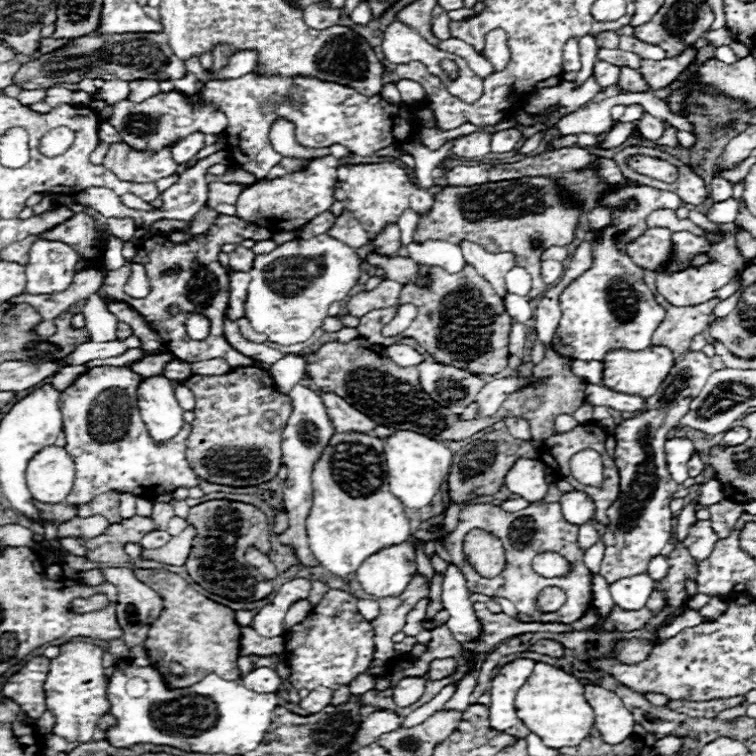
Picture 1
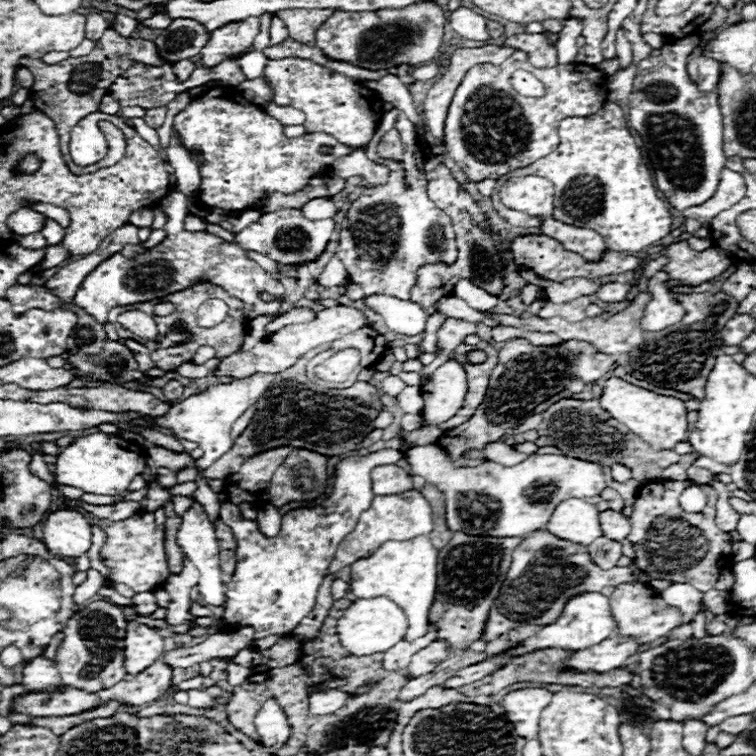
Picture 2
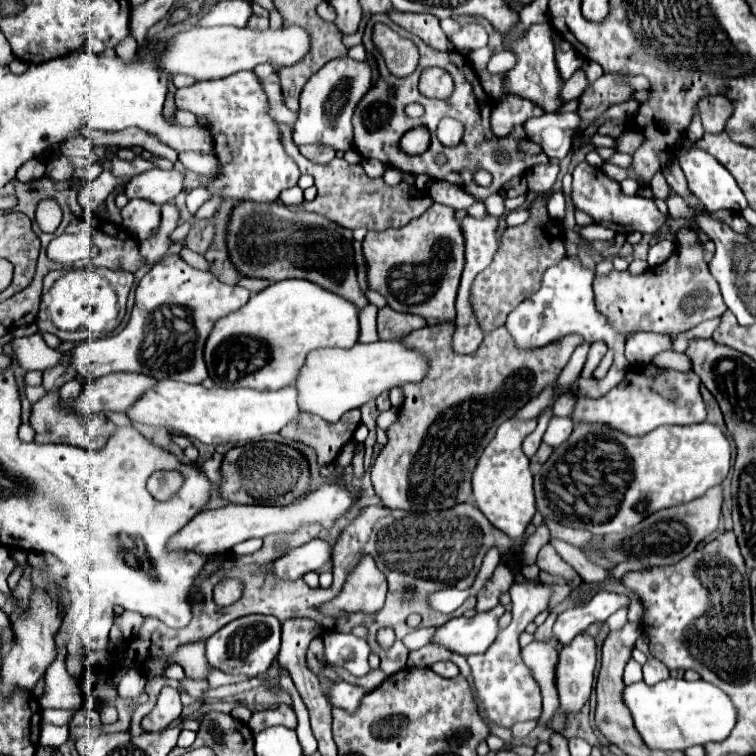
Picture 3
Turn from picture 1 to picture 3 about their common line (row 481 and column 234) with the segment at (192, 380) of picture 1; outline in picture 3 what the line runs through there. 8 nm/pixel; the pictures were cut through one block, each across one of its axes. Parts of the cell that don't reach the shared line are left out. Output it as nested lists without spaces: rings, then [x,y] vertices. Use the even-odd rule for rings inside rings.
[[[236,202],[226,230],[226,250],[232,266],[240,276],[264,278],[280,282],[286,278],[306,278],[338,296],[344,296],[358,308],[366,304],[356,278],[356,262],[352,250],[352,230],[306,210],[288,210],[276,202]]]

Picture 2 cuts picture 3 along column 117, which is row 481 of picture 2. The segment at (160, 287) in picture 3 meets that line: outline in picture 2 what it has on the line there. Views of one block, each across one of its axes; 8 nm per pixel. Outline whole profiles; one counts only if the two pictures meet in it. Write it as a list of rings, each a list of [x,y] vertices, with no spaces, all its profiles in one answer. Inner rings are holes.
[[[384,448],[368,456],[352,456],[342,460],[334,472],[334,490],[330,498],[316,508],[290,510],[282,518],[282,528],[276,538],[262,536],[254,520],[244,520],[240,516],[236,504],[222,502],[220,520],[232,528],[238,542],[236,572],[226,584],[228,602],[224,612],[224,626],[254,626],[256,638],[272,636],[268,632],[286,634],[294,630],[300,620],[314,608],[318,588],[326,576],[326,568],[334,560],[338,544],[354,530],[360,514],[368,510],[374,500],[370,482],[372,470],[376,466],[396,464],[400,458],[404,458],[404,452]]]

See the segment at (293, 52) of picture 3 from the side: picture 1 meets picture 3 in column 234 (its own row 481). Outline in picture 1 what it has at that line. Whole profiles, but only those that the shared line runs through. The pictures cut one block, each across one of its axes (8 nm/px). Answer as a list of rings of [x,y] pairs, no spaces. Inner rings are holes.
[[[60,446],[42,448],[26,466],[26,482],[32,498],[46,504],[60,504],[74,482],[74,460]]]

